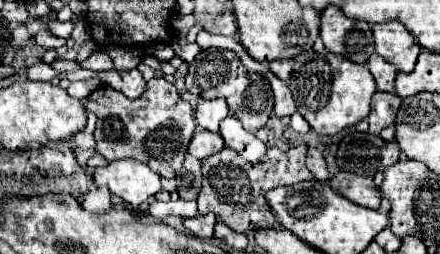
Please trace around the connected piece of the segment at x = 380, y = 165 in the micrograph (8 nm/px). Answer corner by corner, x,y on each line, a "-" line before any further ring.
353,131
343,135
337,151
337,165
343,171
357,175
373,177
377,171
383,171
395,165
401,157
397,143
387,143
379,135

